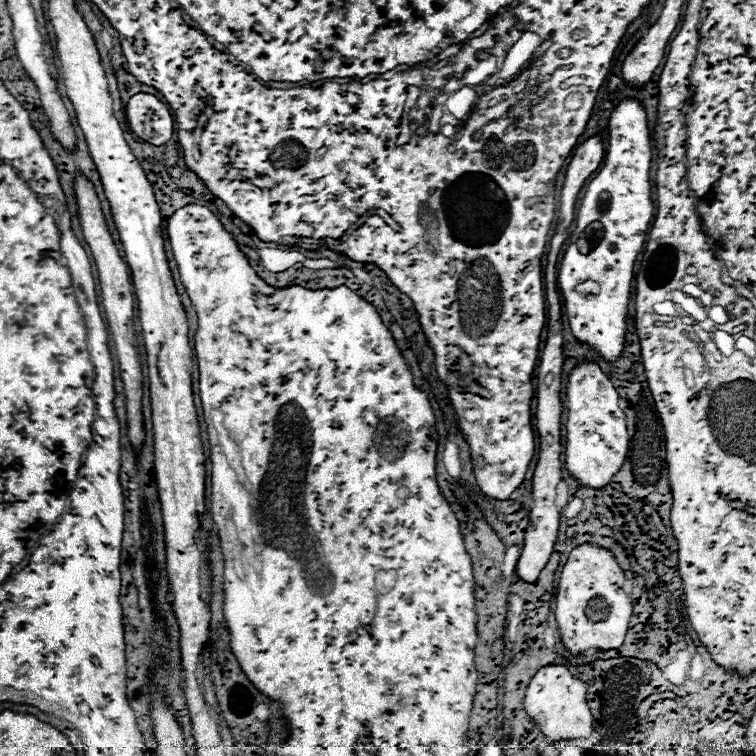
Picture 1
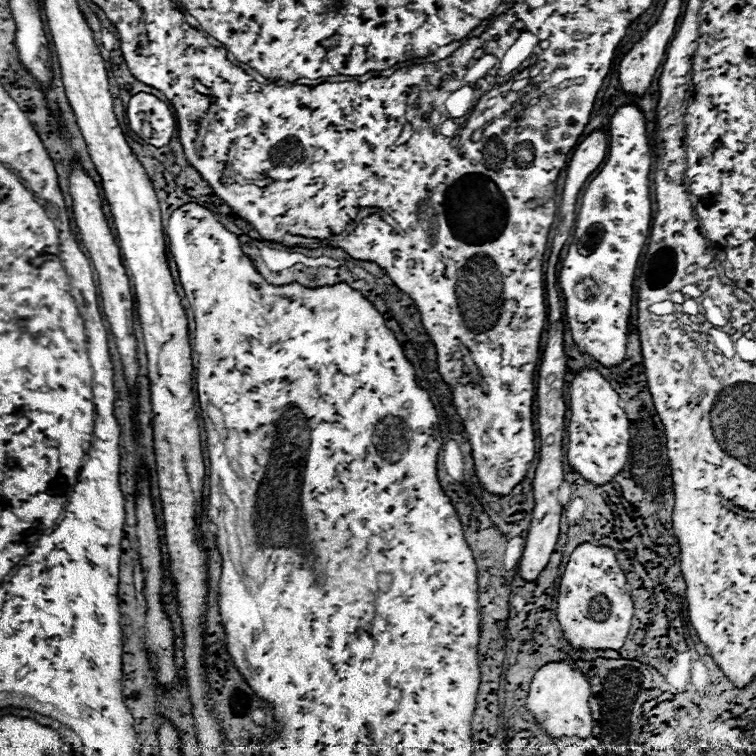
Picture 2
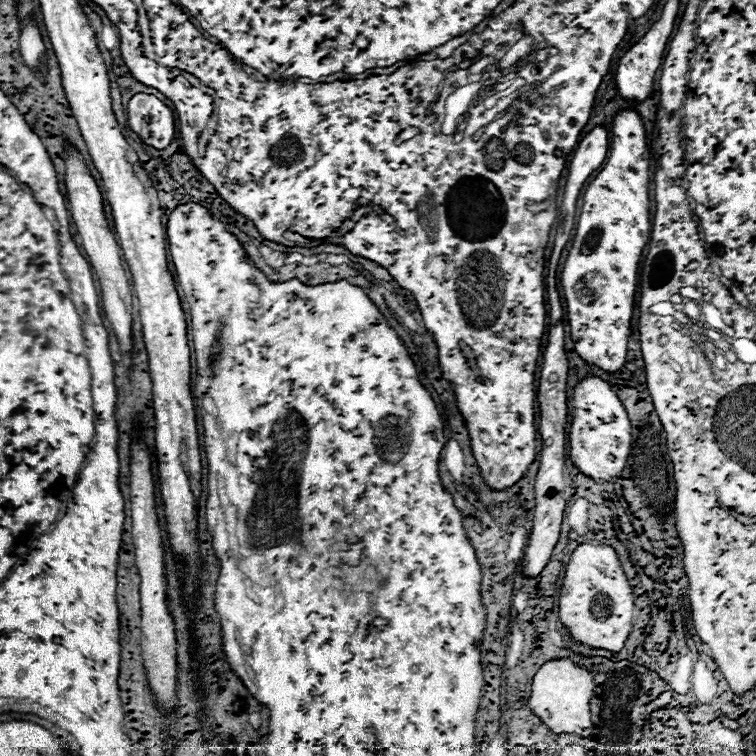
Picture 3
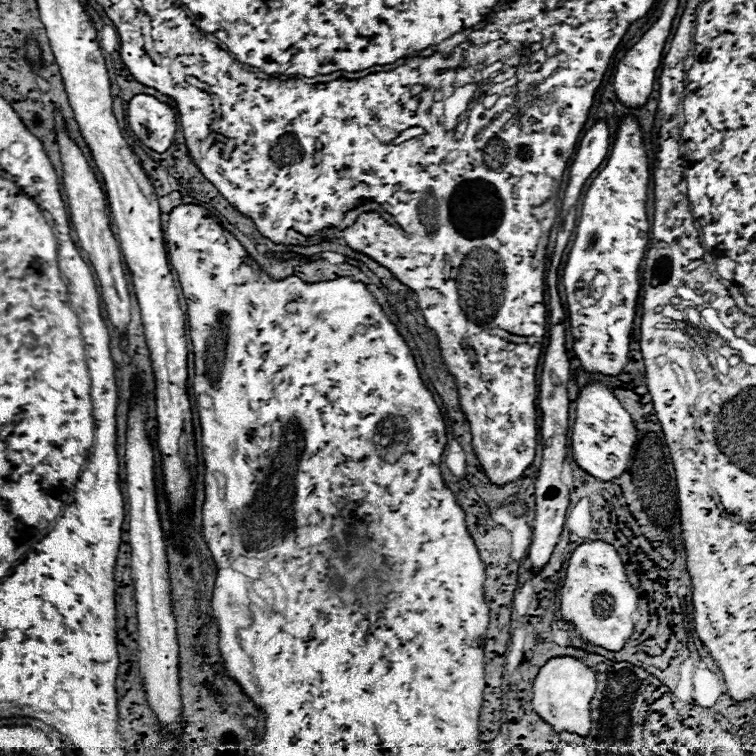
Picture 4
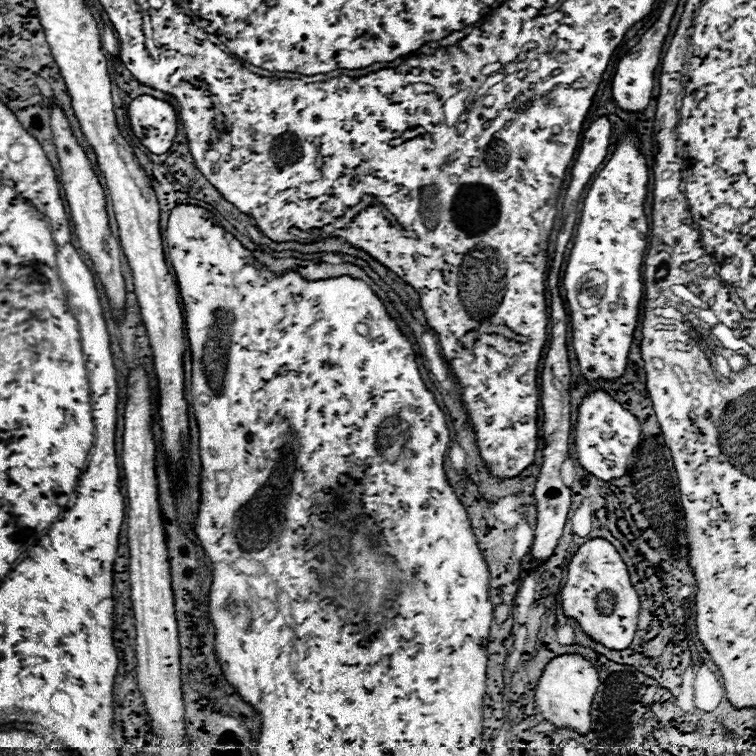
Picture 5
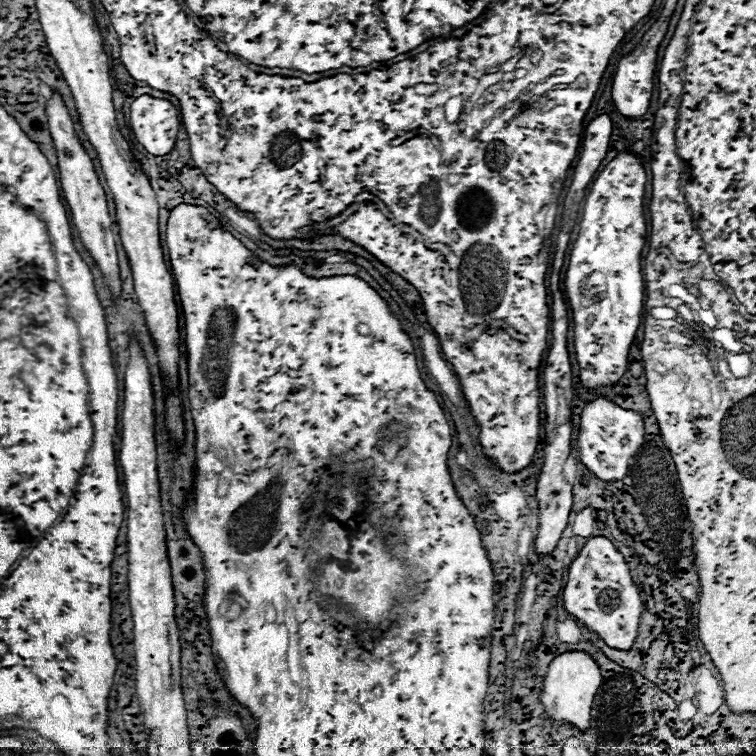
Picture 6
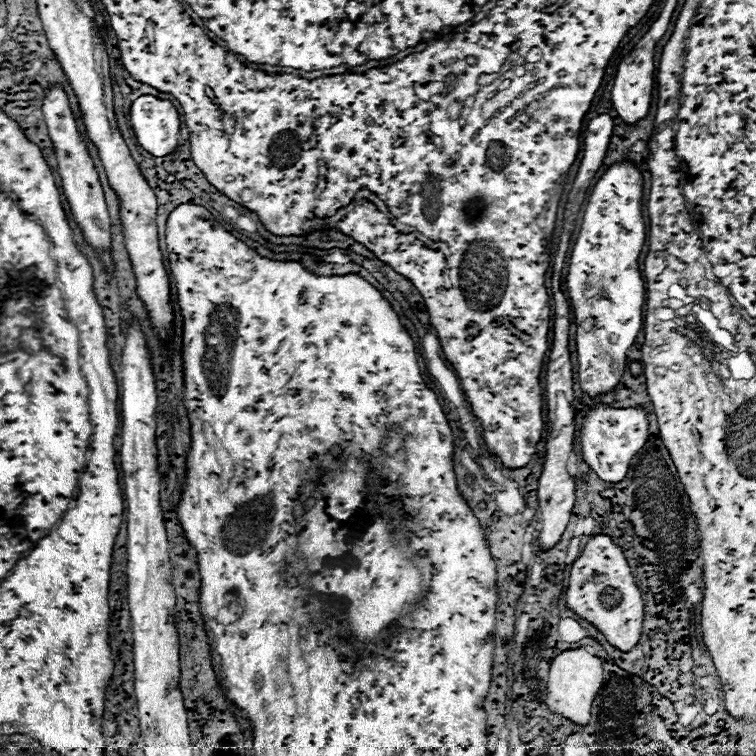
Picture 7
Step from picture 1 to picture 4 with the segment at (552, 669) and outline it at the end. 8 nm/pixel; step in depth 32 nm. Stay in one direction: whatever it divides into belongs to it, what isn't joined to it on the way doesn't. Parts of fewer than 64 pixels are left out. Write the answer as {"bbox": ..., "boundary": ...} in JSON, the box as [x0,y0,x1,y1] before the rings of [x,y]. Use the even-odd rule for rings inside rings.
{"bbox":[532,656,596,736],"boundary":[[[570,656],[548,660],[532,684],[532,708],[534,712],[554,728],[554,732],[574,732],[578,736],[588,736],[592,728],[590,720],[590,700],[596,692],[596,674],[584,662]]]}

